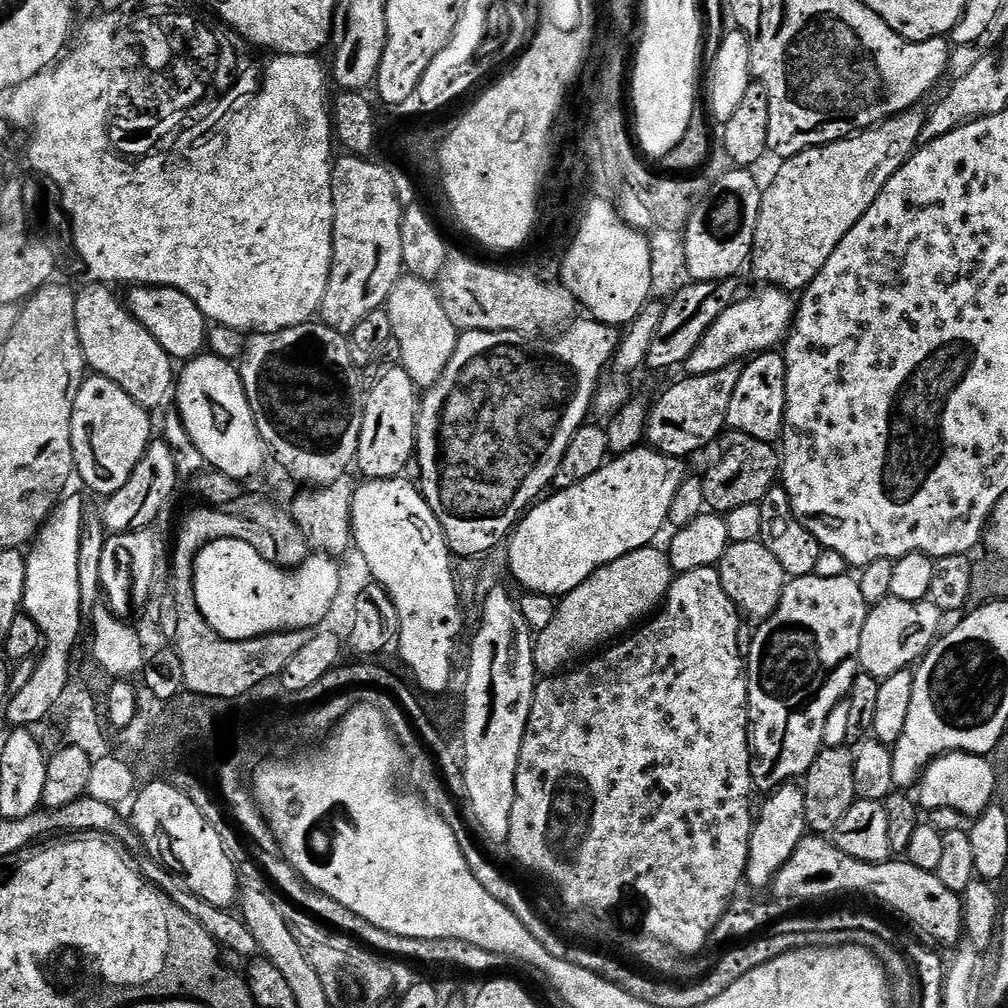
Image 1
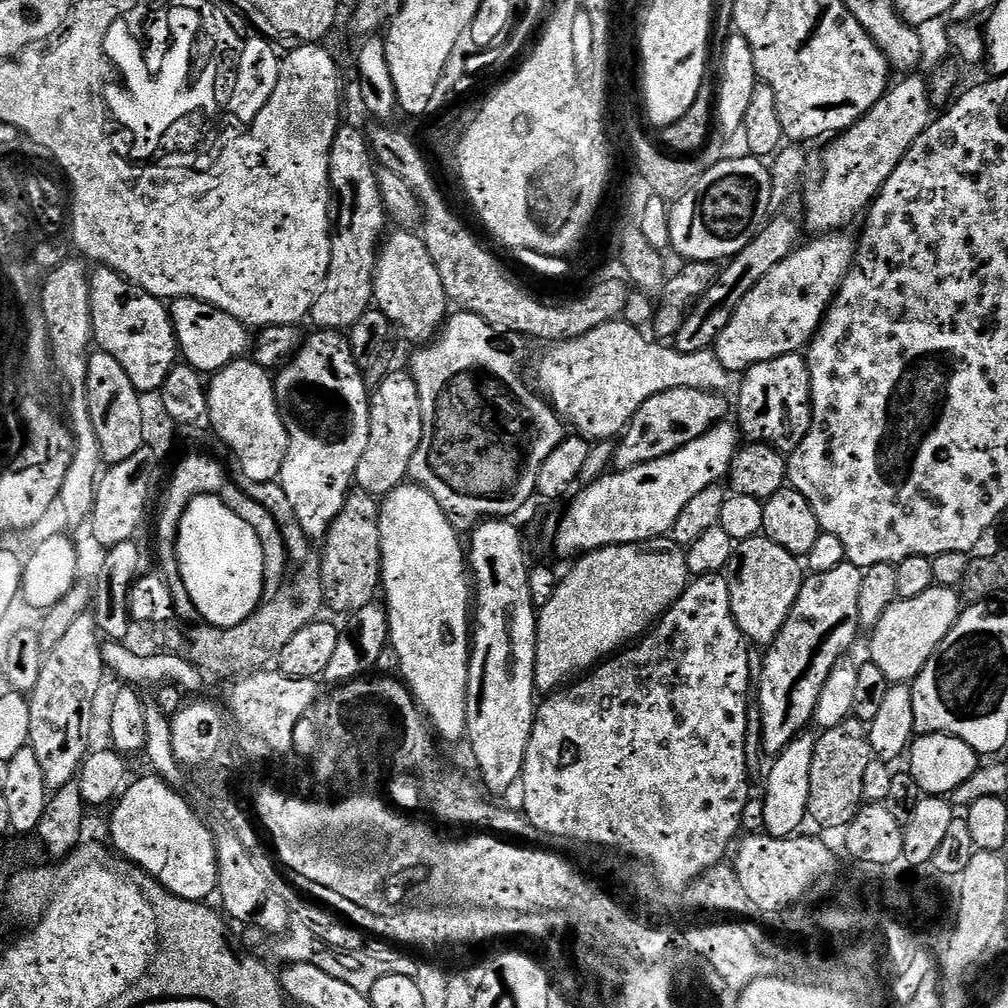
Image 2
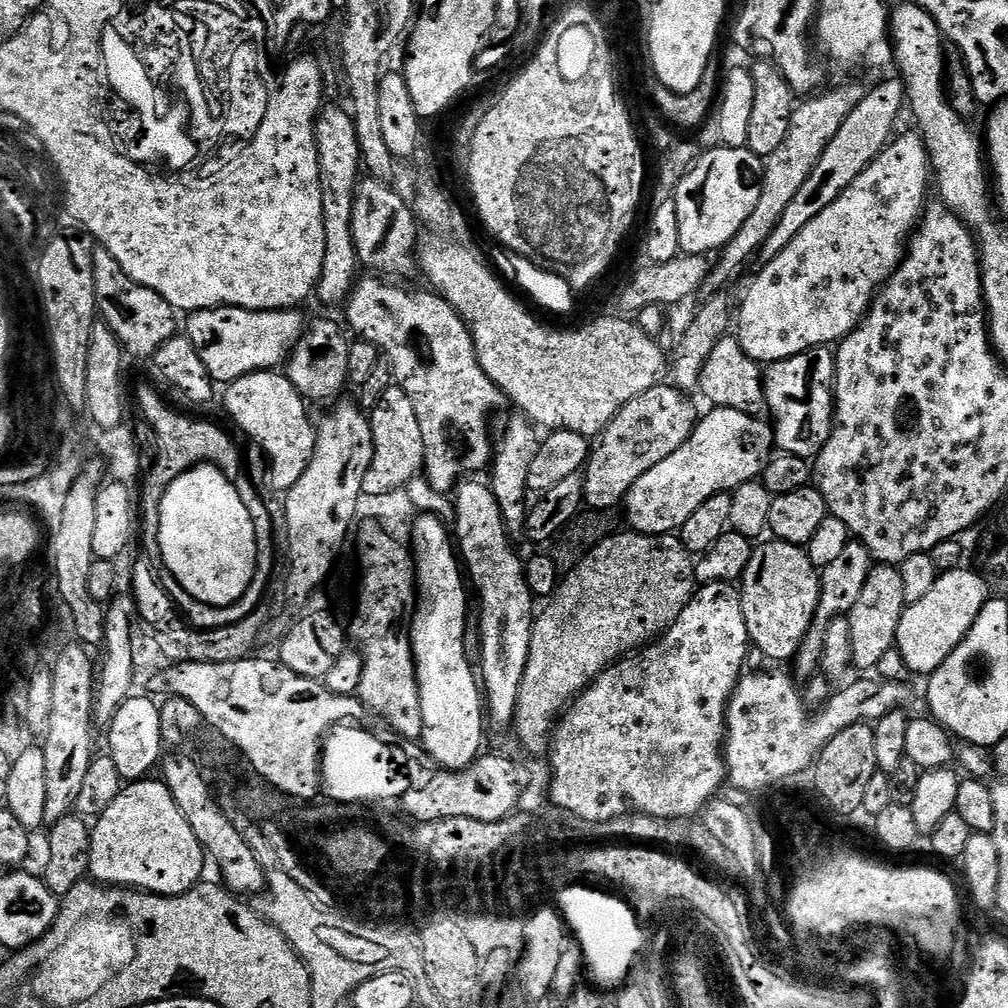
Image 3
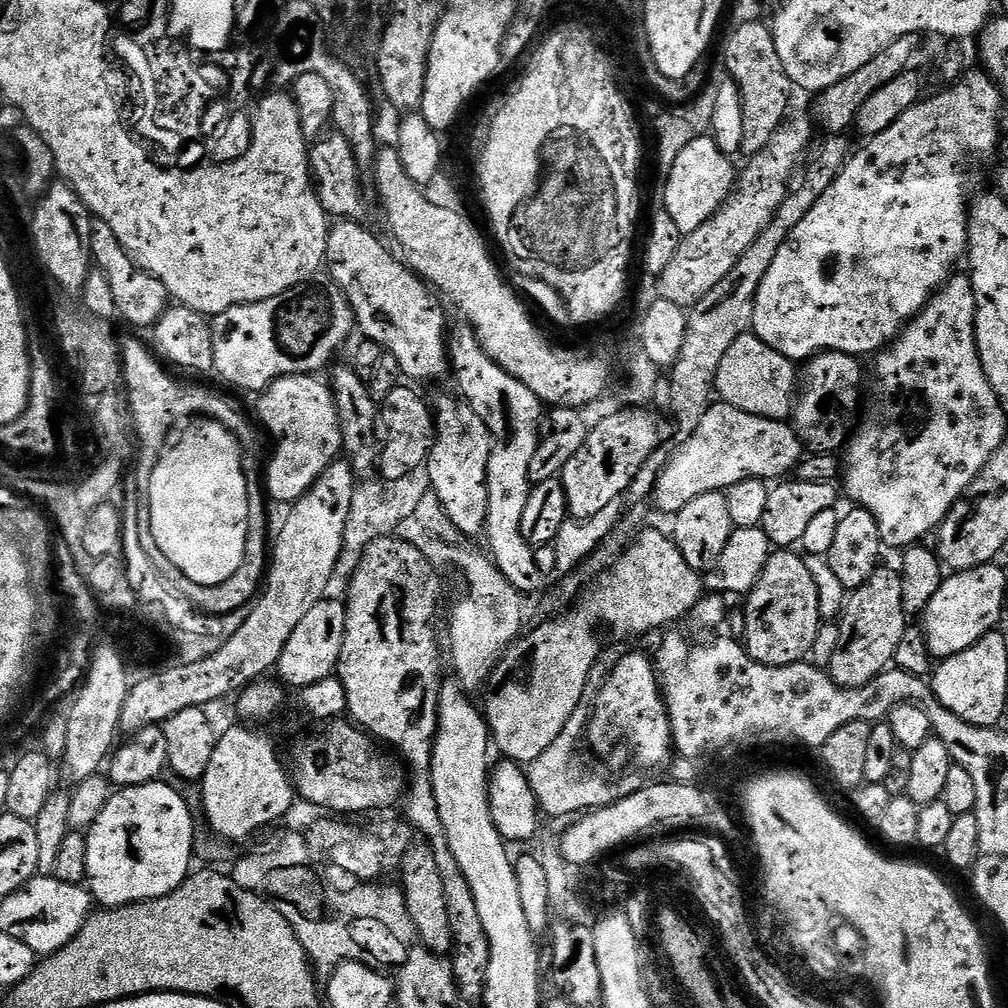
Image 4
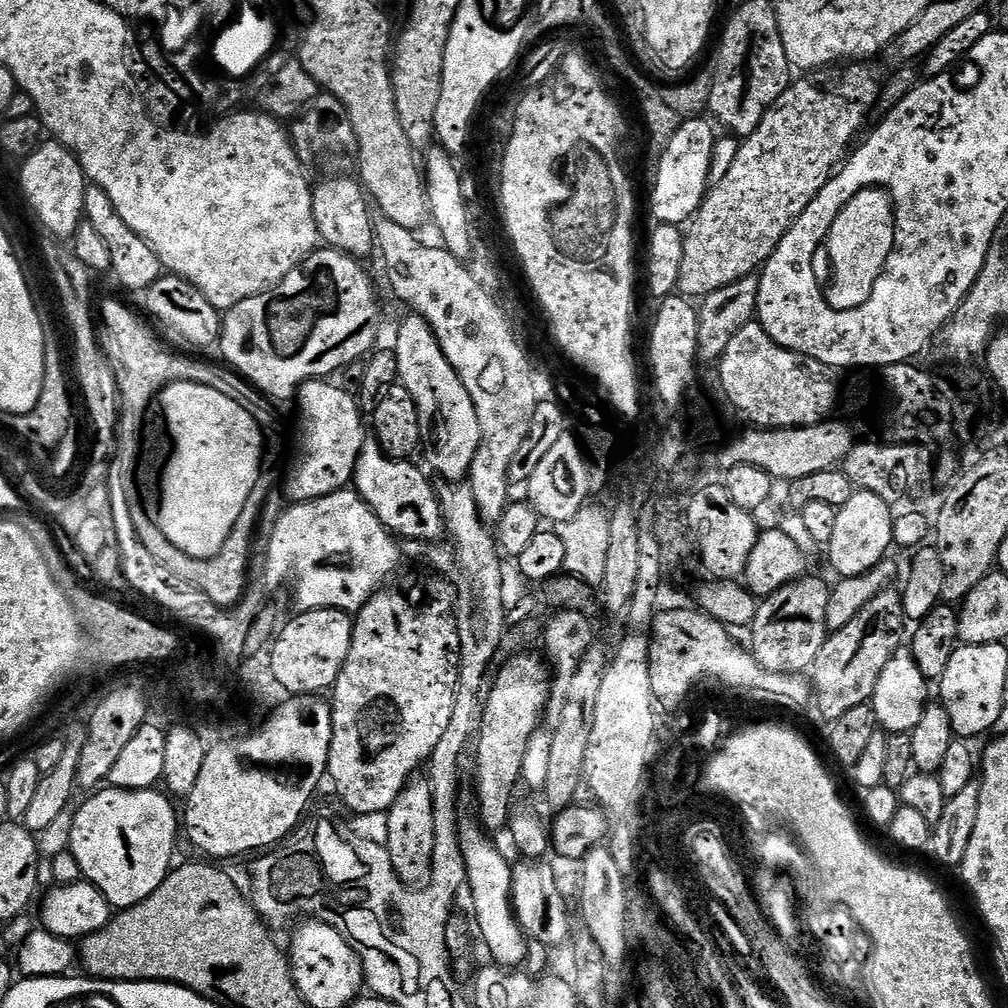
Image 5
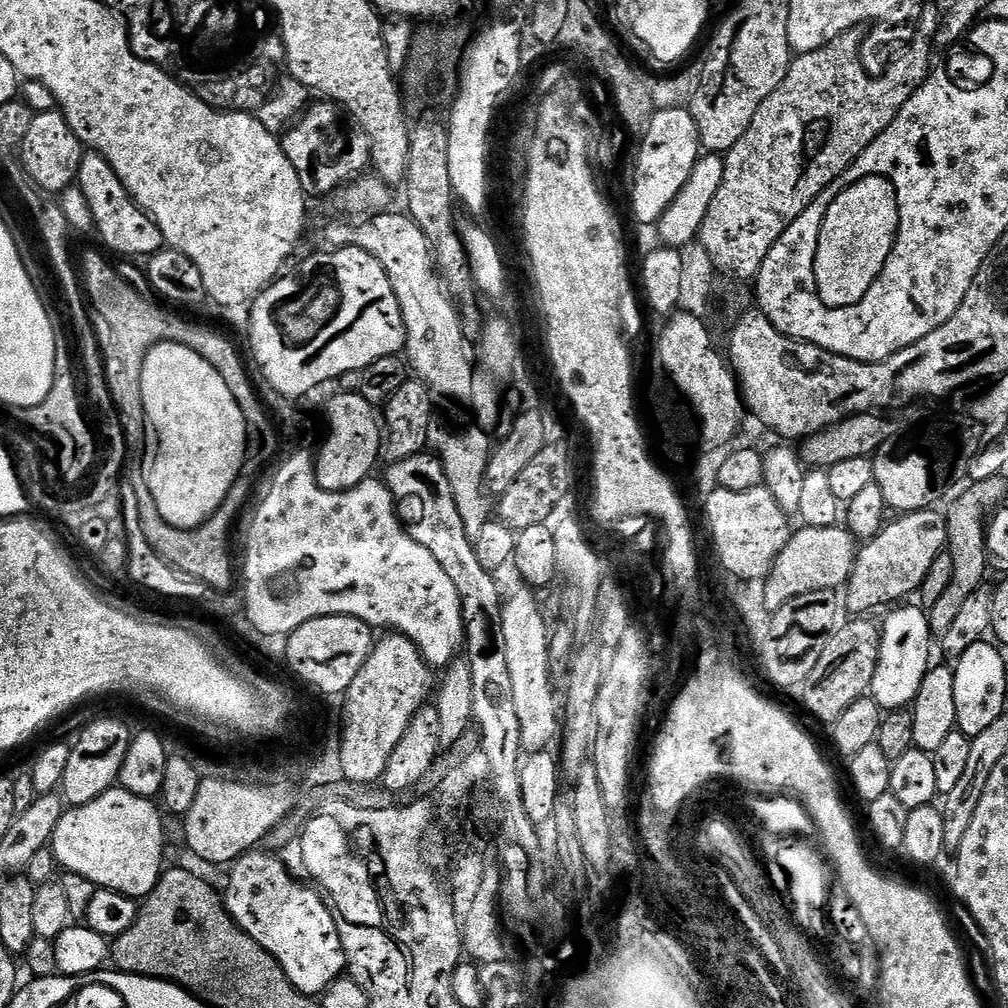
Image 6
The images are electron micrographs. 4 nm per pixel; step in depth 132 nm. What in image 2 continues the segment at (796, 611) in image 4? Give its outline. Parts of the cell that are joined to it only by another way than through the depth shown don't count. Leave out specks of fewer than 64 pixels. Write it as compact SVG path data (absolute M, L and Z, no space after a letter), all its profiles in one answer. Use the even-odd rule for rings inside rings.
M759 534L735 545L726 569L726 579L735 624L745 639L767 646L785 625L786 618L801 593L806 574L799 557L782 550L778 542L770 542L767 536Z

